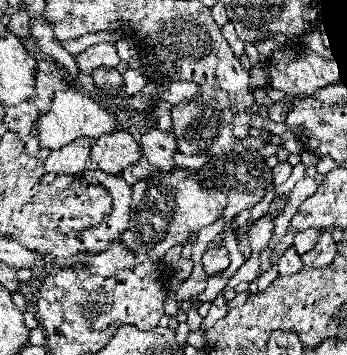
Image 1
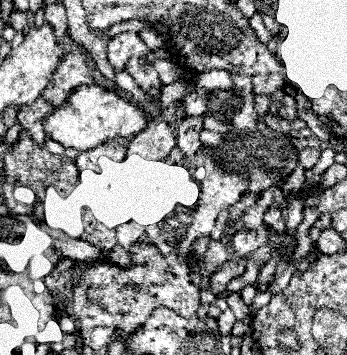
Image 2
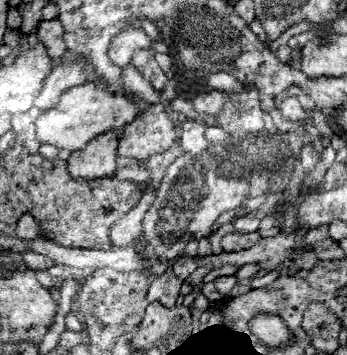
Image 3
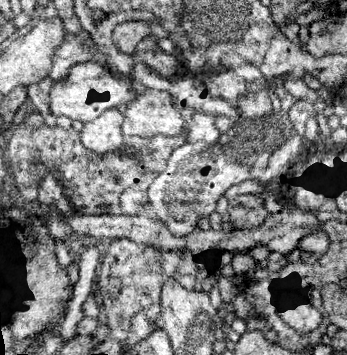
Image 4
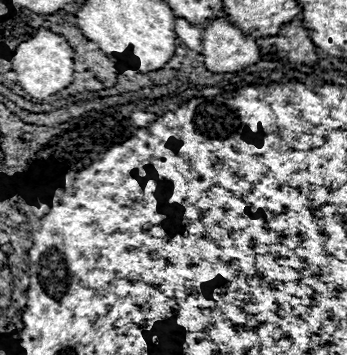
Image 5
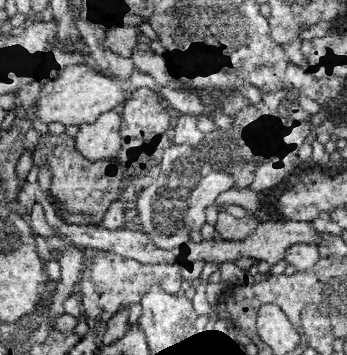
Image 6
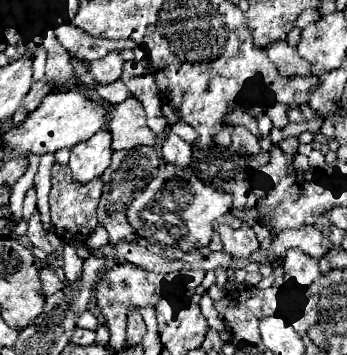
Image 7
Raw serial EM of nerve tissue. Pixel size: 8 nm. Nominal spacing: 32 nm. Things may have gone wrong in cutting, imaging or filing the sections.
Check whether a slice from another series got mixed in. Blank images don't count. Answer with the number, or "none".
5

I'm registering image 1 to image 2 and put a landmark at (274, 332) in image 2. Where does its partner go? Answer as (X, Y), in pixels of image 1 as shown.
(227, 346)

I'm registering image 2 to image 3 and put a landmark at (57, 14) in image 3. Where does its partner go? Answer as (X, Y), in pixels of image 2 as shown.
(60, 0)

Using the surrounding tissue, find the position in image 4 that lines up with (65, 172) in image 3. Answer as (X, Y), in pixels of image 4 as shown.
(78, 142)

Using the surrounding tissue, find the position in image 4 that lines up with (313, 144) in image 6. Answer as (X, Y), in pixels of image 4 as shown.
(318, 118)

